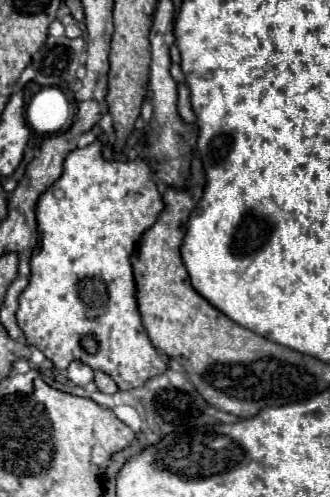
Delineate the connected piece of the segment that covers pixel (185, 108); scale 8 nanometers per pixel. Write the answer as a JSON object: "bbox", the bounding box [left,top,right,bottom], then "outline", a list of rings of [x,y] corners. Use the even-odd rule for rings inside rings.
{"bbox":[177,84,196,124],"outline":[[[178,84],[177,109],[178,109],[178,114],[180,115],[180,117],[184,122],[188,122],[188,124],[196,122],[196,116],[194,116],[194,112],[192,112],[192,106],[190,106],[190,92],[188,92],[188,88],[186,85]]]}

